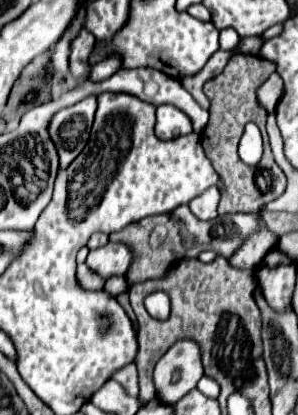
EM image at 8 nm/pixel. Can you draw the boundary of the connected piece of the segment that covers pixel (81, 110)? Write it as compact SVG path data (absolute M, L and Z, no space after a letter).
M95 95L75 103L73 107L61 109L49 121L49 137L57 147L59 169L69 167L69 163L83 151L89 139L89 129L97 109Z

